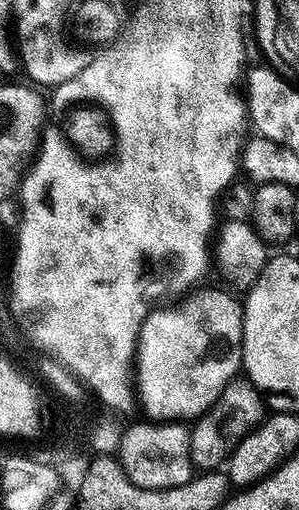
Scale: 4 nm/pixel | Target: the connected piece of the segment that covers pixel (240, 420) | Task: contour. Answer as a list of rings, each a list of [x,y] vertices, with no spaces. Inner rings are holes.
[[[246,378],[230,380],[221,390],[221,398],[203,416],[190,425],[191,461],[199,470],[215,470],[220,467],[241,442],[265,419],[265,397]]]

